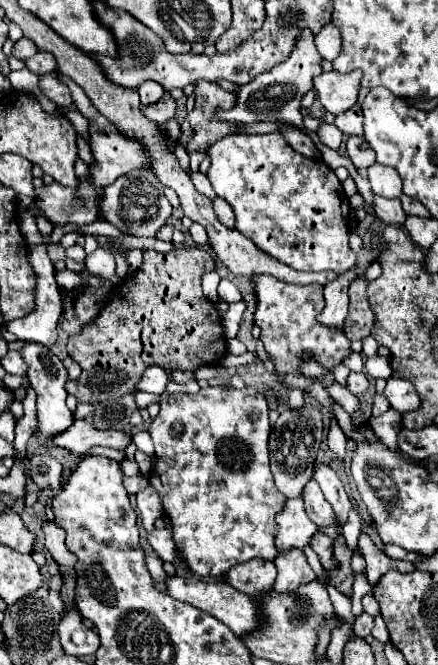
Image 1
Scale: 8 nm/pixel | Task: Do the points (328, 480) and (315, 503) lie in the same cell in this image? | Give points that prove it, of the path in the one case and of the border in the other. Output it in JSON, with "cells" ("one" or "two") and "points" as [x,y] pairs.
{"cells":"two","points":[[312,478],[318,482],[326,501],[332,506],[336,521]]}

